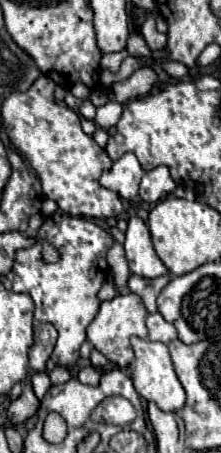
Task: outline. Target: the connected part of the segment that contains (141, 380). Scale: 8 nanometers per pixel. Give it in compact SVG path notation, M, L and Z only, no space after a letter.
M131 339L131 347L135 351L131 379L133 379L137 393L145 401L153 401L161 411L169 411L169 413L179 411L185 405L185 391L183 391L183 385L179 383L179 379L173 371L173 363L171 363L167 345L165 343L153 343L147 339Z

